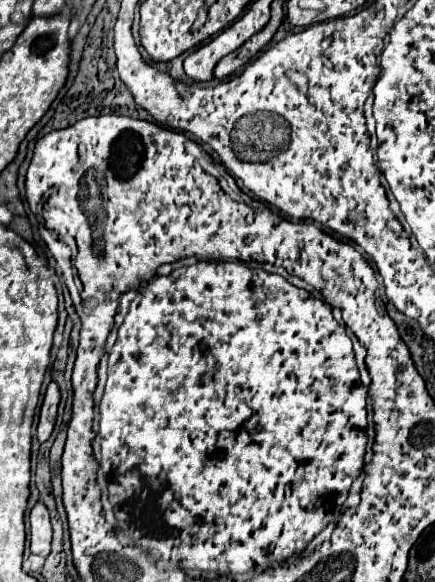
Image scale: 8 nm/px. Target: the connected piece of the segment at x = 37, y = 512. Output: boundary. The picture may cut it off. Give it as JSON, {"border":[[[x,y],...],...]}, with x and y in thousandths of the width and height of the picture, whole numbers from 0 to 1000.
{"border":[[[94,859],[80,863],[80,869],[71,873],[67,900],[71,900],[71,948],[108,955],[117,945],[117,900],[108,869]]]}

